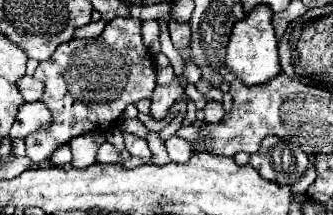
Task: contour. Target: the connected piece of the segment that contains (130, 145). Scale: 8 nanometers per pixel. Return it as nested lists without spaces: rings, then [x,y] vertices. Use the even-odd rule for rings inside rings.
[[[123,132],[123,138],[125,138],[125,148],[131,156],[139,156],[139,158],[145,158],[145,160],[151,158],[151,150],[149,150],[149,146],[143,138],[137,138],[129,132]]]

